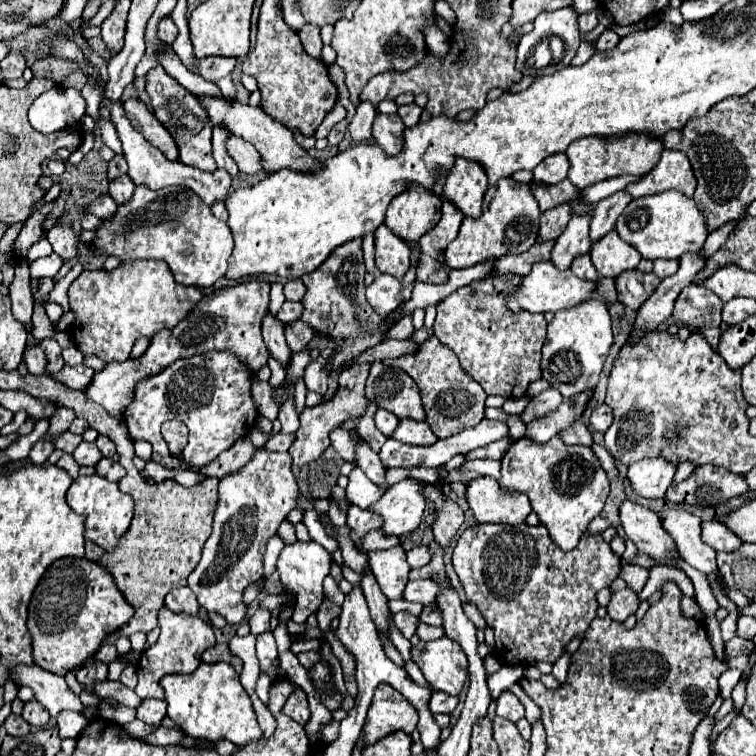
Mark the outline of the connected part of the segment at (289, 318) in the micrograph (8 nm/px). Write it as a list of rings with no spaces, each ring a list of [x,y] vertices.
[[[284,302],[278,312],[278,320],[282,324],[290,324],[290,322],[298,320],[302,316],[302,312],[304,312],[304,306],[300,302]]]

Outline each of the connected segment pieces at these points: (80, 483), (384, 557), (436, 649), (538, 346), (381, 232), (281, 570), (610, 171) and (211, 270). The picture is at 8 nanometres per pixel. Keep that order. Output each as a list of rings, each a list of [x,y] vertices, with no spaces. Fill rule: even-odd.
[[[98,474],[92,476],[78,476],[70,490],[68,490],[68,506],[76,512],[76,514],[84,514],[86,516],[86,540],[96,542],[98,546],[110,550],[116,546],[118,536],[122,536],[128,528],[130,528],[130,520],[132,520],[132,512],[134,512],[134,500],[122,492],[118,488],[116,482],[108,482],[106,478],[100,478]]]
[[[396,546],[390,550],[370,552],[368,564],[384,596],[388,596],[390,600],[400,600],[408,584],[408,572],[410,572],[404,548]]]
[[[442,636],[432,642],[420,642],[412,648],[412,658],[434,690],[460,694],[468,678],[466,654],[458,642]]]
[[[498,274],[498,276],[486,276],[482,280],[476,280],[474,284],[462,286],[456,292],[452,292],[448,298],[438,302],[436,310],[436,322],[434,322],[434,336],[454,350],[454,354],[460,360],[460,366],[488,392],[498,394],[504,398],[522,398],[528,390],[530,382],[536,382],[542,378],[542,344],[546,340],[546,320],[544,314],[530,314],[526,310],[520,310],[518,314],[510,312],[506,308],[506,298],[510,292],[514,292],[522,284],[524,276],[518,274]]]
[[[386,224],[376,228],[376,266],[380,272],[402,280],[410,268],[410,256],[412,252],[408,244],[398,238]]]
[[[296,540],[294,544],[286,544],[278,556],[278,564],[276,564],[276,570],[280,574],[280,582],[286,590],[294,592],[296,594],[296,608],[294,608],[294,616],[292,620],[296,624],[304,624],[306,618],[310,614],[314,614],[322,600],[324,600],[324,594],[322,594],[322,580],[324,576],[330,572],[330,552],[326,552],[320,544],[308,540],[308,542],[302,542],[302,540]]]
[[[630,132],[624,136],[610,136],[610,138],[598,138],[598,136],[586,136],[580,140],[574,140],[570,148],[566,150],[566,156],[570,160],[570,172],[568,180],[576,188],[586,188],[590,184],[622,176],[622,174],[632,174],[632,176],[644,176],[648,174],[660,160],[664,152],[664,144],[660,138]]]
[[[138,184],[136,190],[134,190],[134,196],[132,196],[126,204],[120,204],[118,210],[116,210],[116,214],[114,214],[112,218],[102,220],[100,226],[94,230],[94,236],[96,236],[96,238],[94,238],[94,242],[90,244],[90,254],[92,254],[92,256],[116,256],[120,262],[134,262],[134,260],[164,260],[164,262],[170,266],[170,270],[174,272],[178,284],[182,284],[182,286],[200,286],[200,288],[210,288],[218,278],[224,276],[226,266],[228,266],[226,262],[228,262],[230,252],[232,252],[232,248],[234,248],[234,240],[232,240],[232,232],[230,232],[228,224],[226,224],[226,222],[220,222],[220,220],[210,212],[210,206],[206,206],[206,204],[200,200],[200,196],[198,196],[196,192],[192,192],[190,188],[184,188],[184,186],[166,186],[166,188],[160,188],[160,190],[150,190],[150,188],[142,186],[142,184]]]

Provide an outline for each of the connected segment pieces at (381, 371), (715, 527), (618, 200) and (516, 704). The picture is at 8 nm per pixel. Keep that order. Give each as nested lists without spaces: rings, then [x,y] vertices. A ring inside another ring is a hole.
[[[374,362],[366,382],[366,398],[378,408],[396,414],[400,420],[426,420],[426,412],[420,402],[420,390],[414,380],[400,368],[390,368],[382,362]]]
[[[704,522],[702,538],[718,552],[736,552],[744,546],[742,538],[736,536],[726,524],[720,524],[720,522]]]
[[[616,192],[604,200],[598,202],[594,210],[594,220],[590,224],[590,238],[592,242],[598,242],[602,236],[612,232],[616,228],[616,220],[622,214],[622,210],[630,204],[632,196],[628,192]]]
[[[506,690],[496,700],[496,714],[511,722],[517,722],[524,716],[524,706],[522,706],[522,702],[512,692]]]

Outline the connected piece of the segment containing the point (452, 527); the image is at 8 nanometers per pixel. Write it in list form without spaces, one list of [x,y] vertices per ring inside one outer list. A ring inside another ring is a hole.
[[[428,484],[428,488],[426,488],[426,498],[432,500],[438,510],[438,520],[432,526],[434,540],[442,546],[442,550],[446,550],[452,544],[458,528],[464,522],[464,512],[450,498],[442,498],[442,494],[432,484]]]

